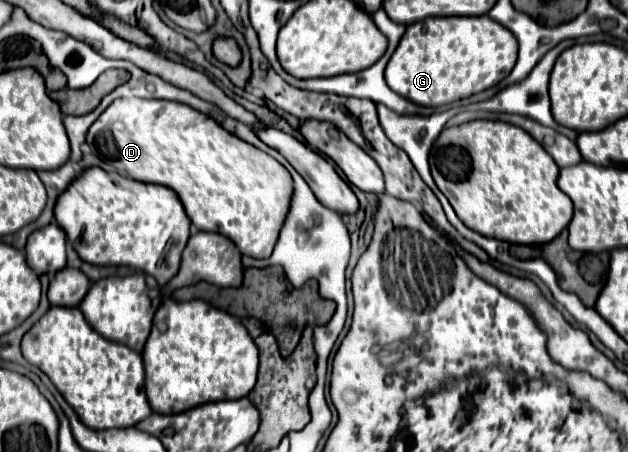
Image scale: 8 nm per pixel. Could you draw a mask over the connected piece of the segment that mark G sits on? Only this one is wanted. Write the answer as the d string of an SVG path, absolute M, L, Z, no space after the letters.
M441 16L441 18L425 18L421 22L415 22L407 26L407 32L403 34L397 52L391 56L387 68L385 68L385 80L387 86L401 96L407 96L407 100L421 104L421 106L443 106L451 104L463 98L469 98L477 92L483 92L497 82L501 82L517 60L517 40L515 36L503 28L499 22L491 20L489 16Z

